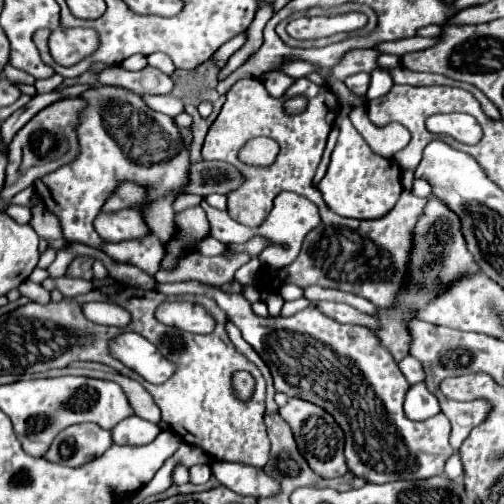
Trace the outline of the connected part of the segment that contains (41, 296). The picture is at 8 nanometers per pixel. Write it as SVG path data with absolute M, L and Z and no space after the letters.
M25 280L25 282L19 286L19 290L21 290L23 296L27 296L27 298L31 298L33 302L39 302L39 304L49 304L49 300L51 300L51 294L49 294L43 286L39 286L39 284L31 282L31 280Z

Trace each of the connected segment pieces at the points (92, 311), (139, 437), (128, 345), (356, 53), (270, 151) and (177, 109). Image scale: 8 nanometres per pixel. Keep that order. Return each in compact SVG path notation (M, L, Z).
M111 302L86 303L83 313L97 324L113 325L124 328L131 321L130 314L120 306Z
M131 416L129 420L119 422L113 428L113 440L115 444L129 444L129 446L143 446L153 442L159 436L159 426L151 424L139 416Z
M125 332L111 340L111 354L151 384L167 382L177 370L175 362L165 358L155 344L135 332Z
M351 50L347 58L343 58L331 70L332 77L343 82L347 76L357 74L357 72L373 72L375 68L379 68L377 64L379 56L381 52L375 52L375 50Z
M253 138L249 140L241 152L239 152L239 160L249 164L249 166L269 166L279 154L279 144L273 138Z
M143 96L143 100L149 108L153 108L155 112L167 114L167 116L179 116L181 112L185 112L183 102L173 96Z

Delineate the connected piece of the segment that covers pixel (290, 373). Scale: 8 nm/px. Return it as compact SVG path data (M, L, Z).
M199 282L159 284L157 290L167 296L213 296L229 320L239 326L243 338L267 362L277 392L321 406L343 428L345 458L351 474L371 484L421 480L443 474L445 460L453 454L449 444L451 424L445 414L437 414L425 422L405 418L403 398L409 384L373 330L357 324L339 324L317 310L317 306L307 306L289 318L261 318L251 310L251 302L243 294L227 294Z

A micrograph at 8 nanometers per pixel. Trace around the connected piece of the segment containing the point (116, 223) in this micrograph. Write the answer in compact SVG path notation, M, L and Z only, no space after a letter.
M125 208L116 213L101 212L94 221L94 228L101 238L109 242L135 240L147 234L143 218L133 208Z

